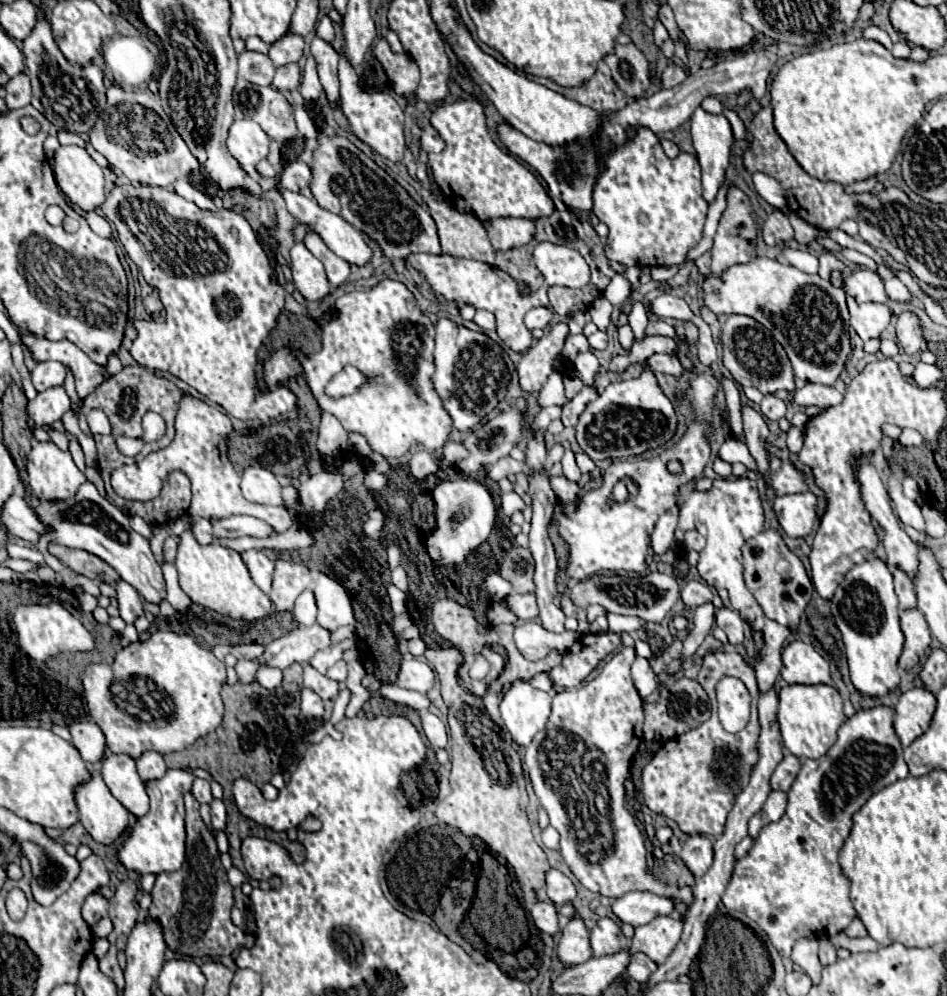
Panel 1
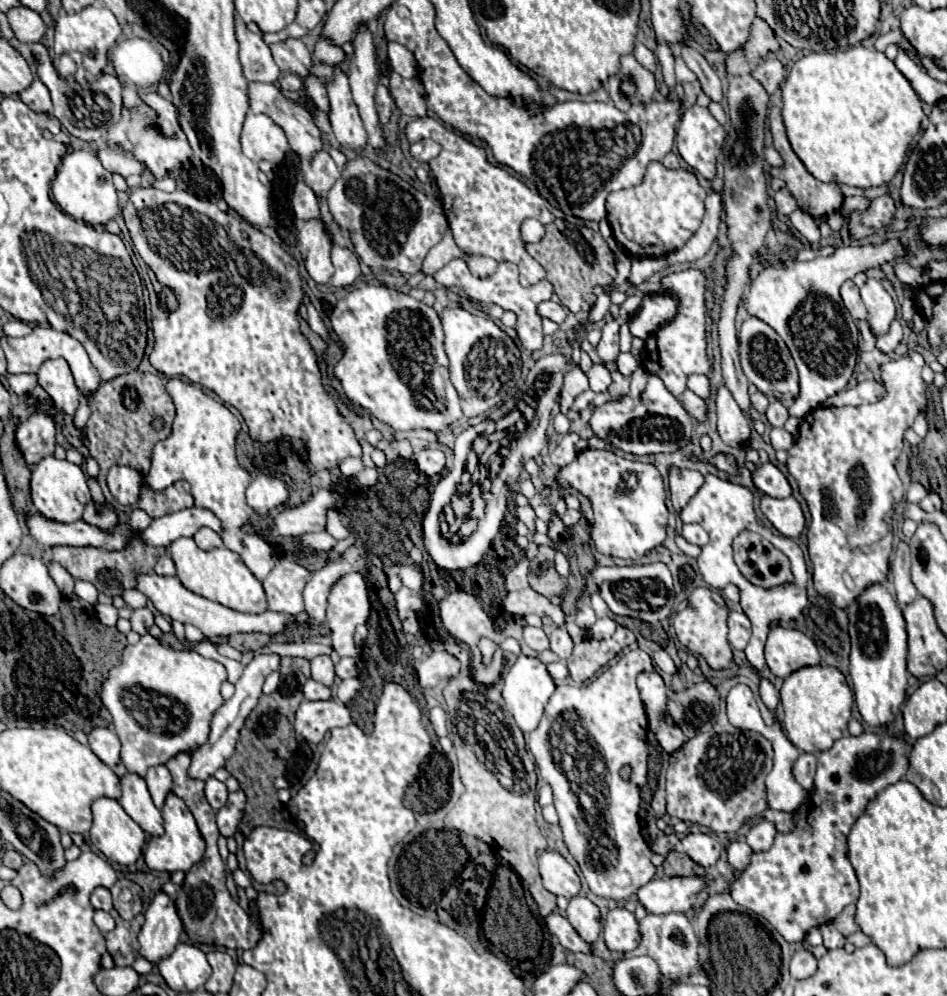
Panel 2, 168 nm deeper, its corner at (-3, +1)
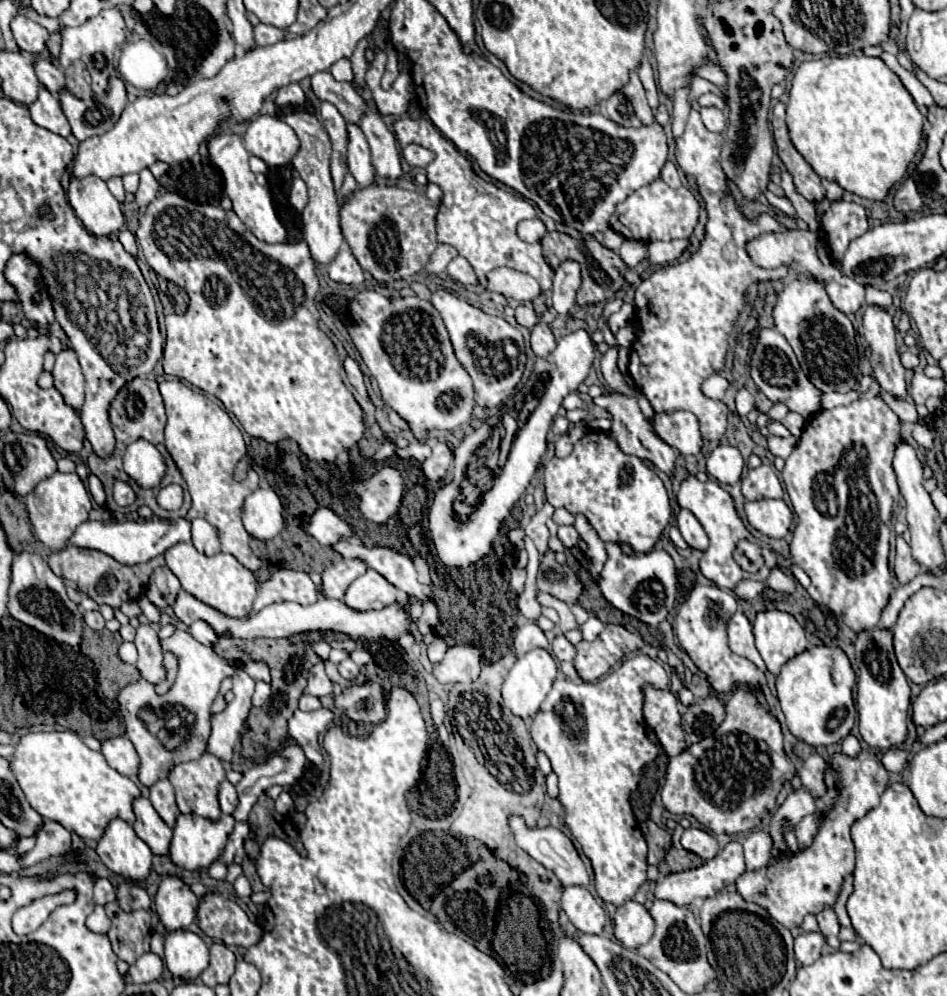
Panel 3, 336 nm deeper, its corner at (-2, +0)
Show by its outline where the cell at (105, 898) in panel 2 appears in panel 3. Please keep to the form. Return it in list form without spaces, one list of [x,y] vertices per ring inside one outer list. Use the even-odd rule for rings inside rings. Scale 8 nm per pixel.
[[[97,879],[93,893],[95,893],[95,903],[97,903],[97,905],[105,905],[105,903],[109,903],[111,899],[115,899],[115,889],[113,889],[113,885],[109,883],[109,879]]]

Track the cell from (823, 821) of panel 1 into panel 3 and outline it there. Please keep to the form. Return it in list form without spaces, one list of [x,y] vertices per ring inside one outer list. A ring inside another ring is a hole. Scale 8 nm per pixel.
[[[863,749],[855,759],[843,753],[833,755],[829,763],[835,763],[835,769],[839,771],[841,801],[823,817],[813,845],[805,851],[793,853],[789,859],[763,867],[763,871],[753,871],[751,875],[743,873],[737,879],[737,891],[743,895],[743,899],[765,907],[769,915],[787,929],[799,927],[807,913],[819,913],[823,907],[835,905],[843,877],[855,869],[855,847],[849,829],[859,817],[867,815],[869,809],[879,805],[879,797],[889,781],[889,773],[881,761],[867,749]]]

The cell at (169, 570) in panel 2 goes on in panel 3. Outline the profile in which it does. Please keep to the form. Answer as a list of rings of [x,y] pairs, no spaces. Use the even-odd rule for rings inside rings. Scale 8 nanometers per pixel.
[[[159,567],[153,571],[145,595],[159,611],[165,611],[167,607],[173,607],[179,591],[179,579],[167,567]]]

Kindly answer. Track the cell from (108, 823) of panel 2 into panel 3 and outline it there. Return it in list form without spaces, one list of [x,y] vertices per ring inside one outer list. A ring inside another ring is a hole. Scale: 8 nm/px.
[[[113,819],[97,843],[97,855],[109,871],[133,881],[145,881],[151,873],[151,849],[123,819]]]

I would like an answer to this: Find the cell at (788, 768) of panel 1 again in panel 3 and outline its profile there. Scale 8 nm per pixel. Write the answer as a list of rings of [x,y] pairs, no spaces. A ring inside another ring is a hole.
[[[811,755],[803,763],[803,769],[801,769],[801,775],[799,775],[801,783],[809,791],[813,791],[815,797],[821,797],[827,791],[827,787],[823,783],[823,771],[825,771],[825,767],[827,767],[827,763],[825,763],[825,759],[821,755]]]

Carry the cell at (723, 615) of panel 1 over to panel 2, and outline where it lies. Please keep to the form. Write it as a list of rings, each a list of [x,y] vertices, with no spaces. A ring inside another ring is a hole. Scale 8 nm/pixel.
[[[730,612],[728,616],[728,642],[736,648],[736,650],[744,650],[750,638],[750,620],[742,614],[742,612]]]

